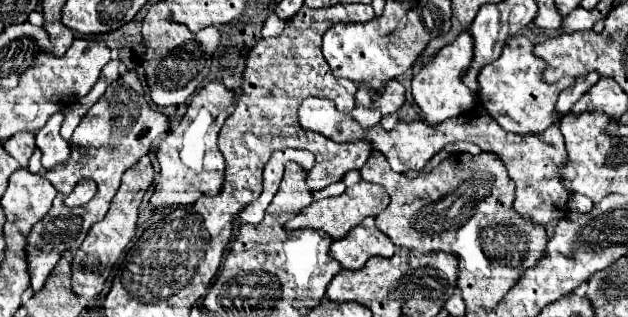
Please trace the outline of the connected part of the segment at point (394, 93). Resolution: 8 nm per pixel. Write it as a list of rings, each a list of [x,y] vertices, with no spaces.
[[[396,80],[388,82],[380,94],[374,90],[364,90],[364,88],[360,88],[357,92],[355,104],[368,106],[370,110],[378,110],[382,116],[398,112],[398,108],[404,104],[404,86]]]

